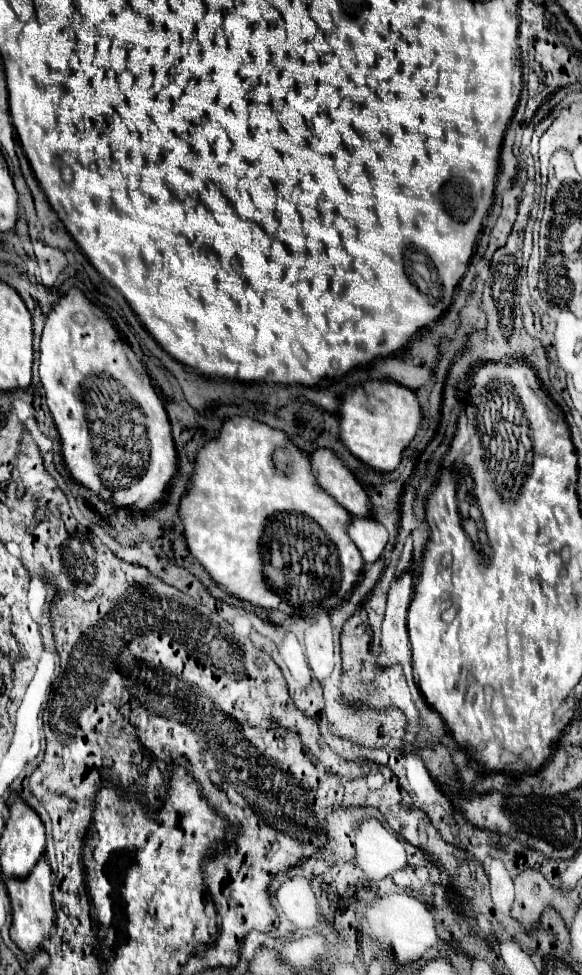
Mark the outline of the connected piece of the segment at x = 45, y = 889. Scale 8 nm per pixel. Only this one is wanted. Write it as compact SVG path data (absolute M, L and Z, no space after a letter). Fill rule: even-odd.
M40 858L38 864L34 866L34 870L26 878L10 878L10 880L6 880L6 890L8 890L10 902L12 902L12 928L10 928L10 936L28 956L32 956L40 948L46 932L54 924L52 868L46 862L46 858Z

